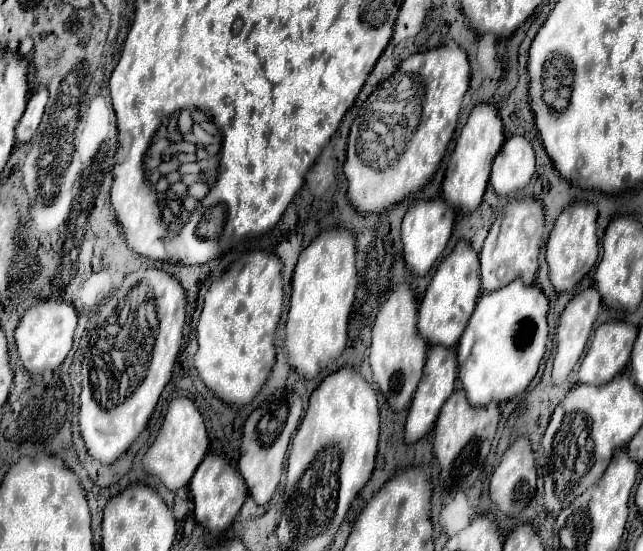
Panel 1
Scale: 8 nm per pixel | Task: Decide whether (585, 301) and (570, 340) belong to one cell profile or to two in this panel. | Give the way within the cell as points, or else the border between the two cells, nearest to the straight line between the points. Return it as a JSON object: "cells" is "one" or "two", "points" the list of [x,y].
{"cells":"one","points":[[577,320]]}

